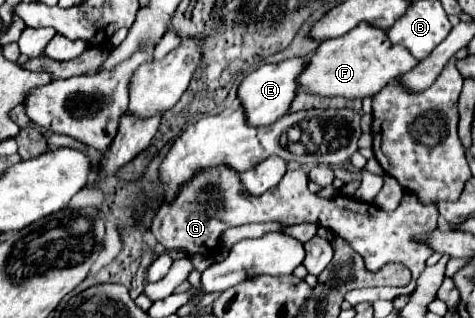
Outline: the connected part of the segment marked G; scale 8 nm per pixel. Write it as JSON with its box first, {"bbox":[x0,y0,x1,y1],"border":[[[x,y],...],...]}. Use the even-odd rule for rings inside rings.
{"bbox":[150,170,438,302],"border":[[[206,170],[206,174],[198,174],[190,186],[182,188],[182,194],[174,200],[174,206],[162,206],[152,220],[150,230],[156,240],[166,250],[180,250],[186,256],[194,254],[214,254],[224,230],[232,226],[242,226],[250,222],[284,222],[288,226],[300,222],[316,222],[324,228],[330,228],[338,236],[342,236],[350,246],[364,258],[366,268],[370,272],[378,272],[388,262],[400,262],[412,272],[410,286],[404,288],[368,288],[368,290],[350,290],[346,294],[348,302],[376,302],[376,300],[394,300],[400,294],[412,294],[416,290],[416,280],[420,272],[426,268],[428,256],[434,250],[420,242],[418,234],[430,234],[436,228],[438,210],[436,206],[422,206],[414,194],[404,194],[400,206],[392,212],[376,210],[374,204],[360,202],[352,196],[336,196],[326,200],[318,198],[308,190],[308,176],[302,170],[286,172],[274,190],[254,198],[242,190],[238,182],[238,172],[234,170]],[[242,192],[242,204],[240,204]]]}

